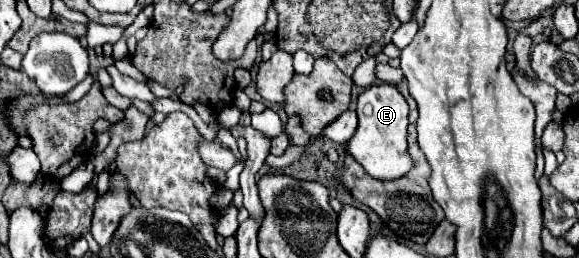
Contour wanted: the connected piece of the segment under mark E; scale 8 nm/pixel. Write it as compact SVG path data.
M379 84L367 88L357 100L359 126L355 136L345 144L345 150L379 180L401 178L411 170L411 156L407 154L407 116L409 106L393 84Z

